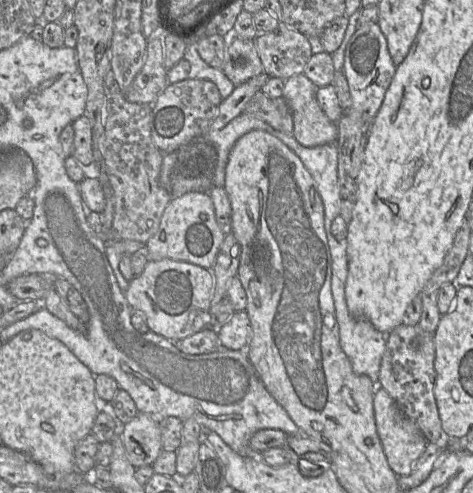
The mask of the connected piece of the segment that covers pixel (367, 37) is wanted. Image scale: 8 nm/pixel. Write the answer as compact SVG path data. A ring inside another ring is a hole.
M368 22L357 28L345 48L342 71L348 83L352 107L362 114L364 120L372 122L396 72L386 37L377 22Z

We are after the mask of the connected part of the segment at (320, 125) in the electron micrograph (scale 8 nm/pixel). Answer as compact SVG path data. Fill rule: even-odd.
M302 73L285 80L282 97L293 115L293 137L305 147L336 143L337 124L320 107L317 87Z

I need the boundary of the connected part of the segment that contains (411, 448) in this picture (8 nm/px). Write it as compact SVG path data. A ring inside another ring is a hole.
M383 387L376 390L373 406L377 433L390 468L397 476L409 474L414 463L426 449L427 440L425 436L416 423L403 414Z

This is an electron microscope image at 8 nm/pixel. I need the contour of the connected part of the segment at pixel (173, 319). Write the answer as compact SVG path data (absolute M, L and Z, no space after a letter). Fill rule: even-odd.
M162 259L149 260L143 273L129 282L124 296L133 311L142 313L150 331L177 342L210 326L213 293L212 270L189 262Z

